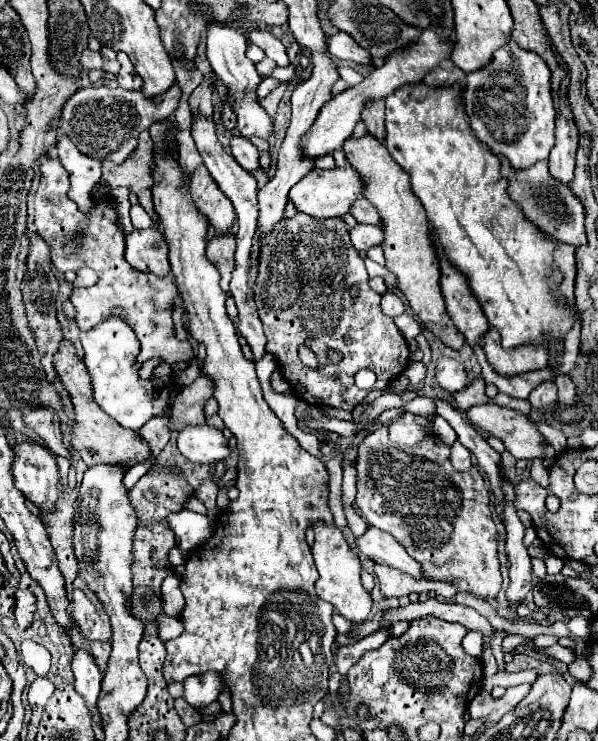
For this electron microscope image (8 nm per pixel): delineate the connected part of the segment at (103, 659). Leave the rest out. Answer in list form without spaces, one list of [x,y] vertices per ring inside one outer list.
[[[97,642],[97,644],[91,644],[91,650],[89,650],[99,666],[101,672],[107,670],[107,658],[111,654],[111,644],[109,642]]]

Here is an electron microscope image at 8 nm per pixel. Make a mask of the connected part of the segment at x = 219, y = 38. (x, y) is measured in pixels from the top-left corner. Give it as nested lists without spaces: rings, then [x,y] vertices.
[[[209,22],[209,28],[207,28],[207,60],[211,62],[215,76],[227,88],[227,102],[233,108],[233,112],[237,114],[237,126],[235,128],[245,138],[269,140],[269,136],[273,136],[275,124],[273,124],[271,116],[265,112],[265,108],[259,104],[257,88],[261,84],[261,76],[257,74],[255,64],[245,56],[245,50],[247,50],[247,40],[239,30],[227,28],[227,26],[217,24],[217,22]]]

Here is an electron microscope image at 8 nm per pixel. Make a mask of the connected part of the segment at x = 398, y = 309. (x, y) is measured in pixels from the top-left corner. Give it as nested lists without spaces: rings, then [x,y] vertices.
[[[385,292],[383,298],[381,298],[381,312],[385,316],[389,316],[389,318],[397,318],[397,316],[401,316],[405,312],[405,306],[403,306],[403,302],[395,294]]]

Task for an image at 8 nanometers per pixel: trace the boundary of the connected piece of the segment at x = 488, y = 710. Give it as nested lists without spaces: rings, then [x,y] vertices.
[[[521,684],[521,686],[515,686],[515,688],[507,688],[505,696],[495,700],[491,698],[485,690],[479,692],[473,702],[469,704],[469,712],[471,712],[471,718],[475,720],[485,720],[485,722],[499,722],[503,718],[503,714],[507,714],[513,706],[517,706],[523,696],[529,694],[529,684]]]

